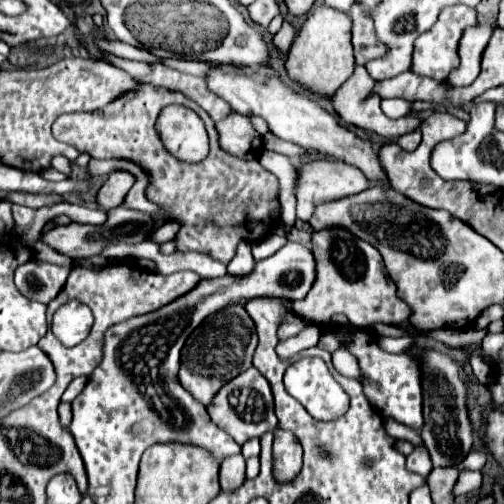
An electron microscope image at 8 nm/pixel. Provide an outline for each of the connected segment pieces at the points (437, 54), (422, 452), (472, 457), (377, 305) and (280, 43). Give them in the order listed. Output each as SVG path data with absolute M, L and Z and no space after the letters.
M454 5L454 7L448 7L446 11L442 11L436 25L428 33L424 33L416 39L412 71L416 71L418 75L432 77L436 81L446 81L448 73L454 67L458 67L458 41L460 41L464 29L470 25L476 25L476 23L478 23L478 19L476 19L476 11L472 7Z
M414 447L414 451L406 457L406 469L426 477L432 471L432 461L428 457L428 451L424 447Z
M472 451L472 453L468 453L468 457L466 457L466 461L462 463L462 467L464 469L470 469L470 471L478 471L478 469L482 469L484 467L484 463L486 463L486 453L478 453L478 451Z
M322 229L314 231L314 257L316 257L316 283L302 301L294 301L292 309L318 325L330 323L332 313L344 313L352 325L368 327L372 323L400 325L408 321L412 309L396 295L396 285L384 271L378 249L360 241L346 229Z
M284 21L282 29L280 29L280 31L274 35L272 45L274 45L274 47L280 51L280 53L288 53L290 45L292 45L292 41L294 41L294 35L296 35L294 27L292 27L288 21Z

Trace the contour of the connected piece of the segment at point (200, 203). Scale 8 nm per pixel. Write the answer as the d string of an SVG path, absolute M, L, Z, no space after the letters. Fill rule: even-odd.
M138 83L136 89L122 93L98 111L60 115L52 125L52 135L58 141L76 147L80 153L88 153L92 159L128 159L140 165L148 173L148 201L166 209L168 221L180 223L180 231L174 237L178 253L198 251L228 265L236 255L240 241L256 243L280 221L282 207L278 201L280 185L276 175L262 169L256 159L244 161L220 149L210 115L182 93ZM172 103L196 111L204 121L210 139L210 153L204 161L192 165L176 161L160 145L154 121L160 109Z

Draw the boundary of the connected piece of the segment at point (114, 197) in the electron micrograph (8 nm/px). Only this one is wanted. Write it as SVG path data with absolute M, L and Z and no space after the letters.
M116 171L108 177L108 181L98 189L98 195L96 195L96 201L98 205L104 209L104 211L110 211L118 205L122 205L128 189L132 187L132 181L134 177L126 171Z

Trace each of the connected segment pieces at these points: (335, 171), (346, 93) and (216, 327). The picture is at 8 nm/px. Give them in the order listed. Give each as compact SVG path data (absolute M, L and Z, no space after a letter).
M316 159L310 163L302 163L298 167L298 183L296 183L296 199L298 199L298 219L308 221L314 213L314 207L324 203L324 201L336 201L342 197L350 197L356 195L364 189L368 189L372 183L364 177L364 173L360 173L360 169L352 167L352 165L344 165L344 161L336 161L336 159Z
M356 65L354 73L348 77L348 81L344 81L344 85L340 85L340 89L334 93L332 97L332 107L334 111L338 113L338 117L348 123L348 125L354 125L354 127L360 127L364 131L372 131L372 133L378 133L382 137L400 137L400 135L406 135L406 133L412 133L414 129L420 127L422 119L418 115L406 115L398 121L394 119L388 119L382 109L380 109L380 97L374 93L374 79L366 73L366 69L362 65Z
M226 307L218 313L206 317L202 325L188 337L182 347L180 359L180 383L182 387L204 407L208 407L214 395L236 375L252 367L252 355L256 349L258 337L256 327L246 309L242 307Z

